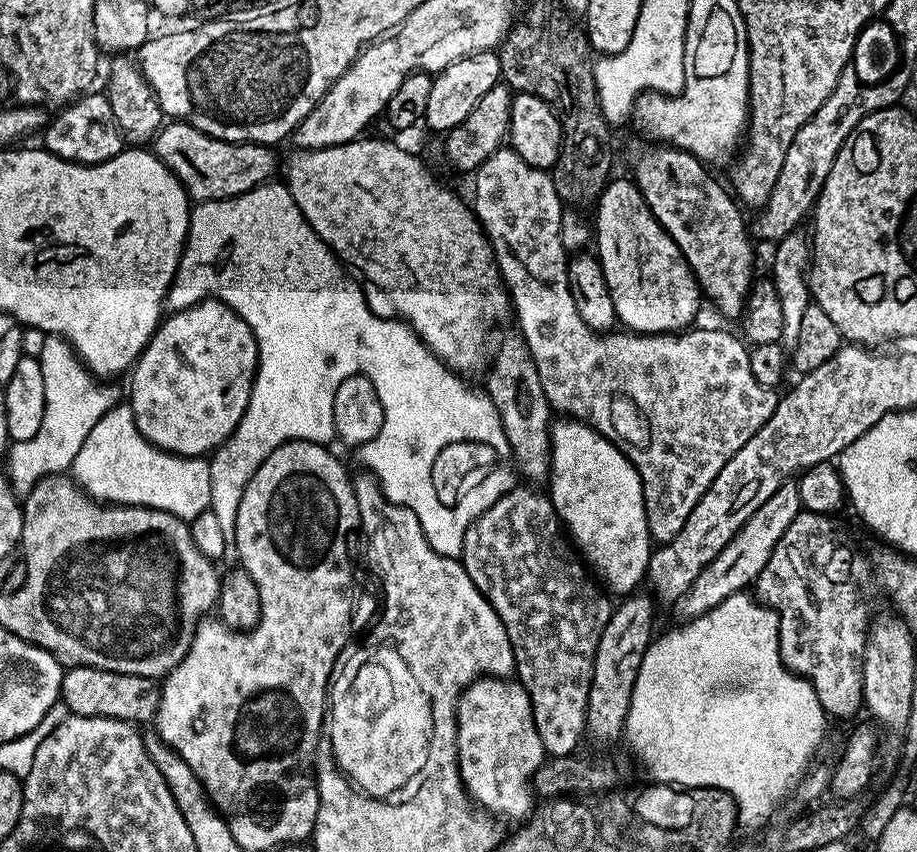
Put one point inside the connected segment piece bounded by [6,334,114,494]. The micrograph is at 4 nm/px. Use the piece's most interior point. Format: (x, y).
(73, 405)

